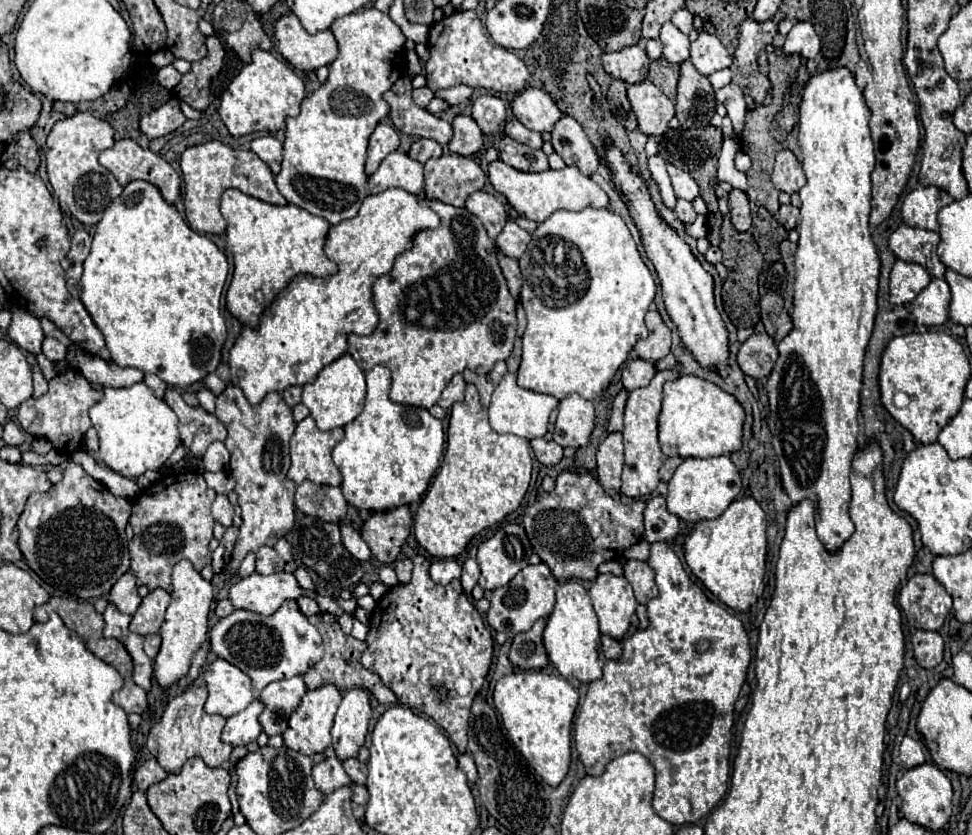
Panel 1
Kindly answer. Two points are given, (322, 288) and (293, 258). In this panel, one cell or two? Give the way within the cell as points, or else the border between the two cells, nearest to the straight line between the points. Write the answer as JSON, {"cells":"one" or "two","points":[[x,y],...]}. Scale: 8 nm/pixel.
{"cells":"two","points":[[276,297],[296,275],[310,274],[317,278],[326,278],[338,272],[336,262],[327,257],[324,251],[327,236]]}

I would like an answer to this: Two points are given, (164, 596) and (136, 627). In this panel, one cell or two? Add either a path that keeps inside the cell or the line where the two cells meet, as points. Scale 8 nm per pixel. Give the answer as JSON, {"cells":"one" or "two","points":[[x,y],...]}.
{"cells":"one","points":[[156,622],[138,627]]}

